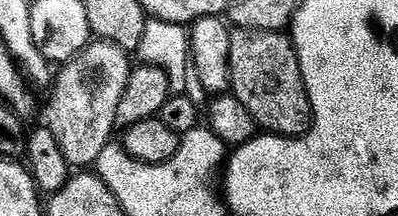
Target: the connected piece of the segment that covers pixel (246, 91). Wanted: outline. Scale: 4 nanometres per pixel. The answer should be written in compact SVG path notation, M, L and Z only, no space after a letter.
M237 28L231 29L230 39L232 40L232 50L230 52L230 90L236 100L240 100L240 104L244 104L244 108L248 108L248 112L252 112L255 122L263 131L271 130L271 135L274 136L298 136L307 128L314 125L314 109L310 103L310 97L306 91L304 84L304 76L300 72L300 64L298 63L298 53L294 50L294 43L285 33L277 30L253 30L252 28L244 28L239 30Z

